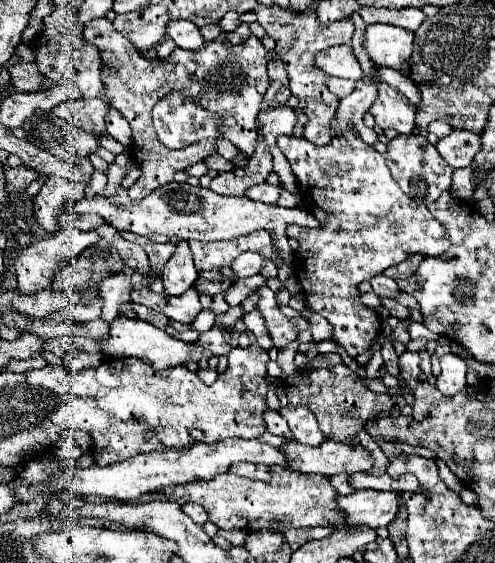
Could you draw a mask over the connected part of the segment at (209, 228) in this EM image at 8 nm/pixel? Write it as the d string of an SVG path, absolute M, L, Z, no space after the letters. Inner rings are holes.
M167 183L151 195L143 197L141 201L133 201L125 187L119 187L115 195L111 197L83 197L79 201L71 201L67 205L67 211L75 213L95 213L105 219L111 227L117 231L131 231L137 235L167 235L167 237L181 237L185 241L223 241L223 239L235 239L241 235L247 235L255 229L267 229L273 233L279 255L283 263L289 263L289 257L293 255L285 227L289 223L297 223L303 227L319 227L319 221L311 215L311 211L305 211L301 207L283 209L279 205L267 205L259 201L251 201L247 197L225 197L219 193L213 193L205 187L193 187L187 183Z

